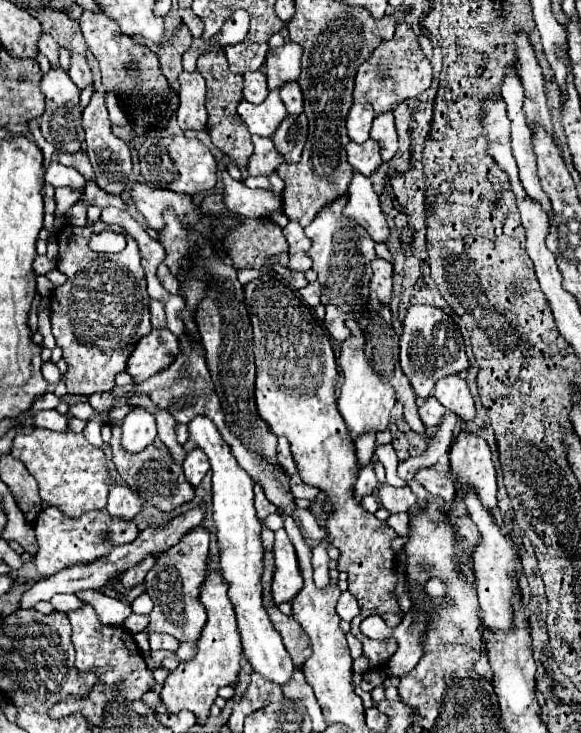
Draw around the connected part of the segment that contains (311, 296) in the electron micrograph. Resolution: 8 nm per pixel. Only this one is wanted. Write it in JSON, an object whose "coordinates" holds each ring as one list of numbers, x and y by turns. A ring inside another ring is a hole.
{"coordinates":[[310,282,308,286,304,286,300,290,300,294,302,294,302,298,308,306,318,306,320,304,320,284,318,282]]}

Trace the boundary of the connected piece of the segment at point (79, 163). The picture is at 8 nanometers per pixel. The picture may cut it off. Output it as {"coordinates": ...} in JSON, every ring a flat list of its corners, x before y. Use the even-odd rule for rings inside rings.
{"coordinates":[[58,150,58,162,64,164,64,166,70,166,70,168,76,168,80,174,84,174,84,178,94,178,92,164,90,164,90,160,88,160,84,150,78,150,74,154]]}

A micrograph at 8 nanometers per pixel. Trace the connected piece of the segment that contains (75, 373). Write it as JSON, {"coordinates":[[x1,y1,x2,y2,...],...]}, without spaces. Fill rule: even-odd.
{"coordinates":[[102,220,94,222,92,226,72,226,66,224,58,234,60,254,58,254,58,270,68,276,66,284,56,288,50,302,50,320,52,320,52,334,56,344,64,350,64,360,68,362,68,372,64,374,64,382,68,394,72,396,92,396,96,392,110,392,114,388,114,376,126,368,130,354,134,352,138,340,152,330,148,302,150,296,146,292,146,278,144,268,140,264,140,250,136,240,120,226,120,224,106,224],[98,230,116,230,126,236,126,248,118,254,98,254,88,248,88,238]]}

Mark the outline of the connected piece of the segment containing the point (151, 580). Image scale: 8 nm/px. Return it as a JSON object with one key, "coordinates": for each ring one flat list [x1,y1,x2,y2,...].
{"coordinates":[[194,528,190,530,190,534,186,534,178,546,172,546,170,552,164,552,162,556,156,558,154,568,148,572,146,576,146,592,154,602,154,610,150,612,150,626,156,632,168,632,172,634,180,646,176,650,178,660,192,660,192,656,196,654,196,642,198,636,202,634,202,628,206,626,206,608,200,604,200,586,206,580,206,560,208,560,208,542,210,542,210,534,204,528]]}

